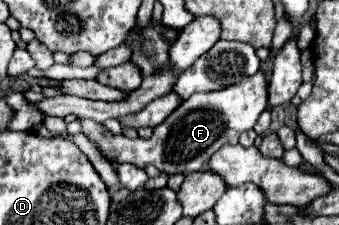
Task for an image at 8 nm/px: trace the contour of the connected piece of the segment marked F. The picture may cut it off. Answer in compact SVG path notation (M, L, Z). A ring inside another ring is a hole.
M259 70L255 76L247 76L241 82L221 88L219 92L195 94L183 100L177 110L173 110L159 126L153 128L153 136L149 140L137 138L129 140L123 134L113 134L105 124L97 124L91 118L77 116L75 120L81 124L81 132L99 148L99 152L113 164L135 164L145 168L147 164L157 166L165 174L189 174L203 170L203 164L223 146L237 144L239 134L251 130L267 108L267 80L265 72ZM183 146L183 150L181 150Z

